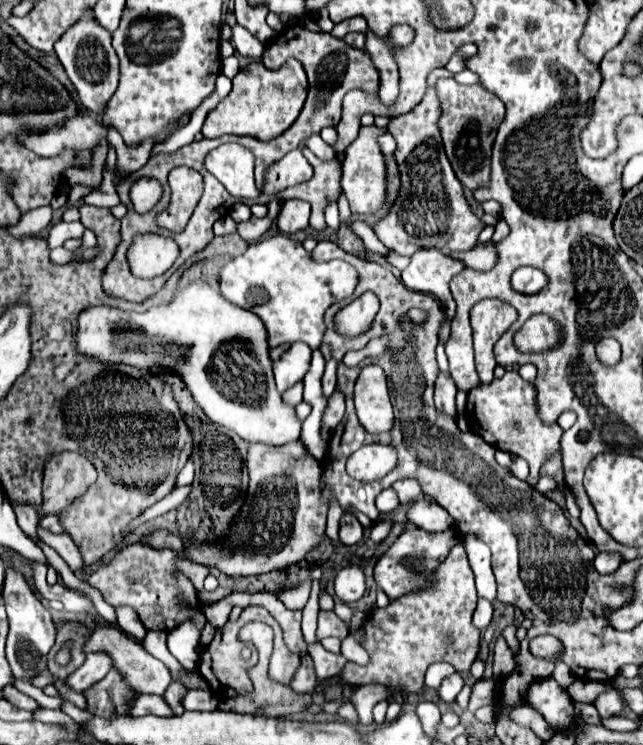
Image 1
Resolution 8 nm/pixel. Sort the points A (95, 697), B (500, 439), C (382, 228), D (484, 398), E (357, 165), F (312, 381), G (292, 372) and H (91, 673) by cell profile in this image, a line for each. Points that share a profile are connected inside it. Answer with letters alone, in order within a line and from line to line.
A
B D
C
E
F
G
H

